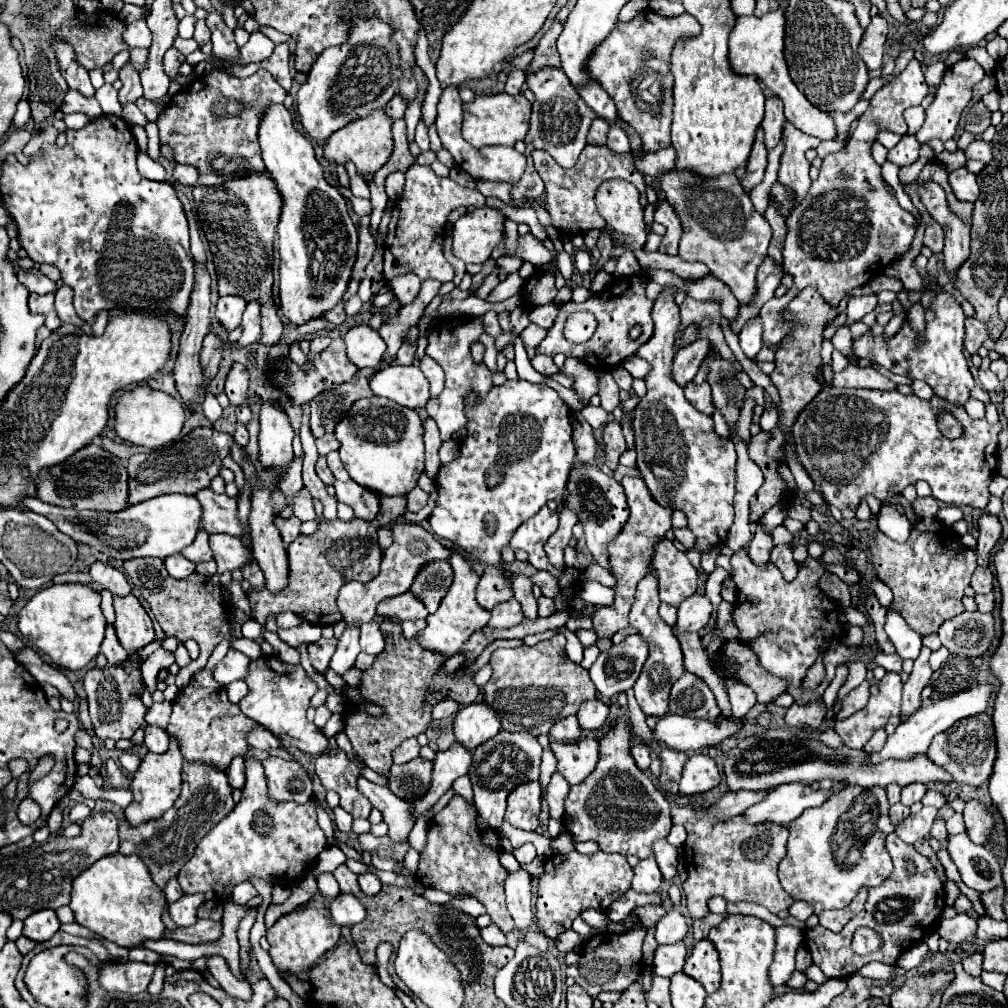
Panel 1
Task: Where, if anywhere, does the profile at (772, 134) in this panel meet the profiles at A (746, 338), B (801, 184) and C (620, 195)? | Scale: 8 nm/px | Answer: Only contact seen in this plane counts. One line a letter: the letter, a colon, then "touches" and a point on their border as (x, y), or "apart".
A: apart
B: touches (782, 128)
C: apart

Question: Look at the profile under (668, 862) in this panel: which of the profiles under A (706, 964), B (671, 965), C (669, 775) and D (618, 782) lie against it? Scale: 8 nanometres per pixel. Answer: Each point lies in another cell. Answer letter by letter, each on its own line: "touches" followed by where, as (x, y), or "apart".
A: apart
B: apart
C: apart
D: touches (654, 842)

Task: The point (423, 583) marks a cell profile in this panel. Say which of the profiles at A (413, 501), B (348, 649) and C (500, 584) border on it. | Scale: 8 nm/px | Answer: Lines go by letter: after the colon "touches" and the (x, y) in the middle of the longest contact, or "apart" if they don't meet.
A: apart
B: apart
C: apart

